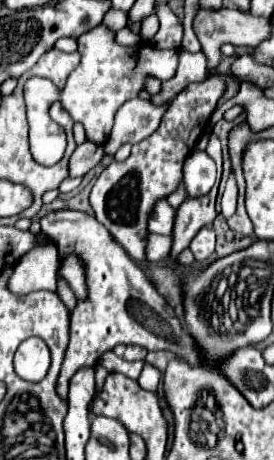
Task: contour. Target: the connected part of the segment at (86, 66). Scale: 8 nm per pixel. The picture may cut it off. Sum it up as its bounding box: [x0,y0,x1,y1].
[54,24,180,146]

